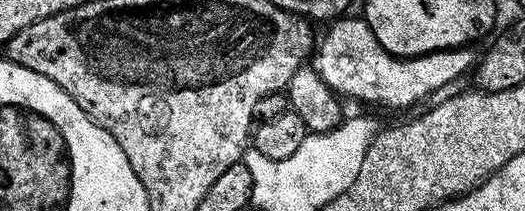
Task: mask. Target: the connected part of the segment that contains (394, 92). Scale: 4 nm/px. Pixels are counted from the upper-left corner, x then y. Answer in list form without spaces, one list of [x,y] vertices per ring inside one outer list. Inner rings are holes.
[[[352,16],[337,20],[314,53],[314,68],[321,81],[341,98],[353,97],[356,101],[385,105],[388,109],[408,109],[426,100],[431,93],[446,88],[451,81],[458,80],[478,60],[478,53],[472,47],[443,49],[421,57],[395,57],[374,39],[374,31],[370,31],[365,21]]]

